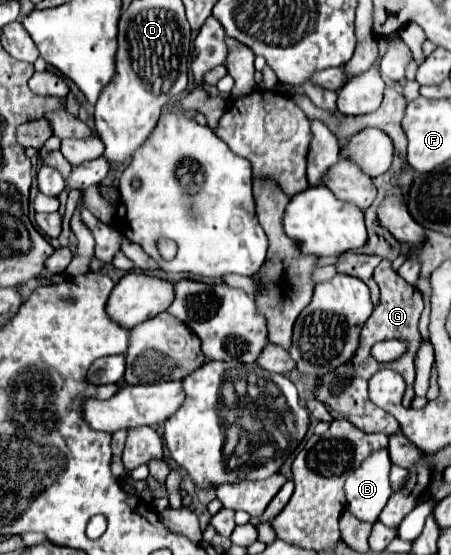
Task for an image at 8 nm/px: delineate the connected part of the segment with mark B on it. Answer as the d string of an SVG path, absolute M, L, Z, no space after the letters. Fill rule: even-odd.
M380 448L364 458L364 462L350 472L344 484L348 510L366 522L376 522L378 514L386 506L390 490L390 456L388 448Z

